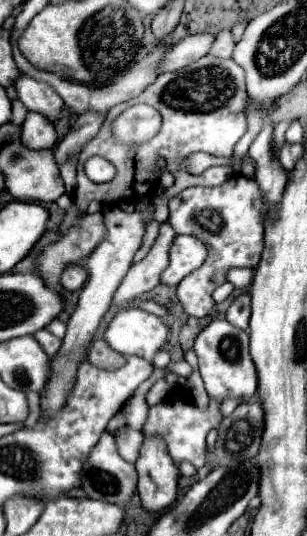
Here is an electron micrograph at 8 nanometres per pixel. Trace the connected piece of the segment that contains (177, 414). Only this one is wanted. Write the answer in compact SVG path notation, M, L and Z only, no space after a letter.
M180 395L170 397L168 401L162 401L154 407L150 407L148 413L148 421L144 425L144 435L162 435L164 441L168 443L168 451L174 459L176 465L180 465L182 461L190 461L194 467L204 467L206 463L206 435L210 429L216 429L222 421L220 415L220 403L210 399L210 405L206 411L200 411L196 405L192 405L190 401L180 401Z

